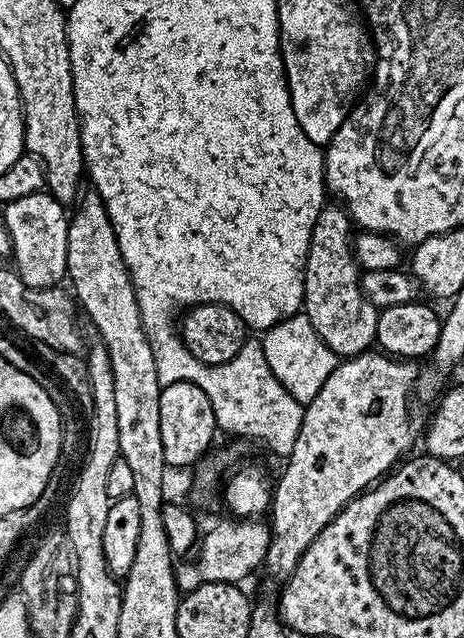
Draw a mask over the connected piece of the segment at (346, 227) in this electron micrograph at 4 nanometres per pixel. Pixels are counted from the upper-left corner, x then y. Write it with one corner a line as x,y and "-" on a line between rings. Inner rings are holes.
325,206
314,222
310,250
304,271
304,306
302,313
310,320
326,344
339,358
360,356
376,344
376,327
380,313
366,298
360,285
362,269
354,251
352,217
343,207

